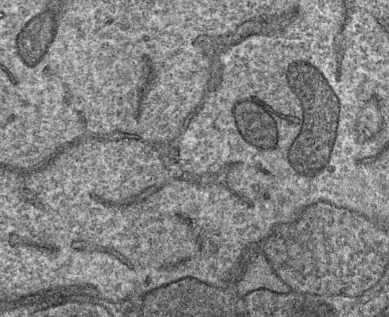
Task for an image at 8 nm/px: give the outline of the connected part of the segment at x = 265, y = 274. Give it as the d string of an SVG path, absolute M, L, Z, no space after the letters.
M257 248L254 256L235 282L235 290L240 298L248 293L265 288L278 294L288 294L292 290L273 270L263 252Z

